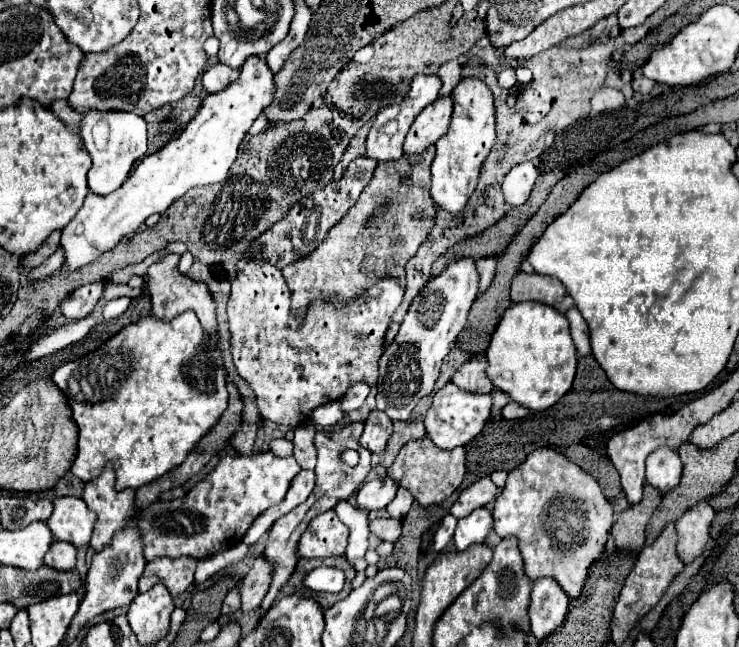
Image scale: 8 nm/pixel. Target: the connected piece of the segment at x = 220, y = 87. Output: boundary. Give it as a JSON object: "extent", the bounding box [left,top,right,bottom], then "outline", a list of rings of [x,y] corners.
{"extent":[202,63,240,93],"outline":[[[218,63],[218,65],[212,65],[206,69],[206,73],[202,75],[202,85],[208,93],[220,93],[228,87],[228,83],[236,81],[238,73],[240,73],[240,69],[232,69],[232,67]]]}

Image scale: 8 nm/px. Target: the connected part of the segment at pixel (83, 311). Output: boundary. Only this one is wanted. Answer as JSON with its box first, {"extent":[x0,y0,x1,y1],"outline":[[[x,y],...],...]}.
{"extent":[60,283,104,319],"outline":[[[90,283],[90,285],[84,285],[80,289],[76,289],[62,305],[60,305],[60,311],[62,311],[62,317],[66,319],[84,319],[92,309],[94,305],[98,303],[98,299],[102,297],[102,291],[104,291],[104,283]]]}

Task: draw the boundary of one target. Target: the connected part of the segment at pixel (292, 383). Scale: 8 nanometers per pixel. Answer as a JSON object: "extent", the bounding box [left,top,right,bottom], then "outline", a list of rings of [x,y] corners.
{"extent":[228,259,404,427],"outline":[[[264,259],[246,261],[232,283],[228,299],[228,321],[232,331],[230,351],[238,373],[256,393],[256,405],[262,417],[276,425],[298,427],[310,419],[312,409],[342,399],[352,383],[366,381],[368,387],[374,387],[378,383],[378,361],[384,353],[384,335],[402,295],[404,289],[396,279],[384,279],[370,287],[366,295],[352,299],[346,307],[342,303],[332,305],[332,301],[316,301],[308,309],[308,317],[302,323],[296,323],[296,317],[290,315],[290,293],[280,269]]]}

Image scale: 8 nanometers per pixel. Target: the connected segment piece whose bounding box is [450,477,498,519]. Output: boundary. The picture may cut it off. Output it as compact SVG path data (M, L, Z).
M482 477L478 483L474 483L472 487L464 489L458 497L458 501L452 505L450 513L456 517L456 519L462 519L462 517L468 517L474 509L478 507L486 507L498 493L498 487L492 483L490 477Z

